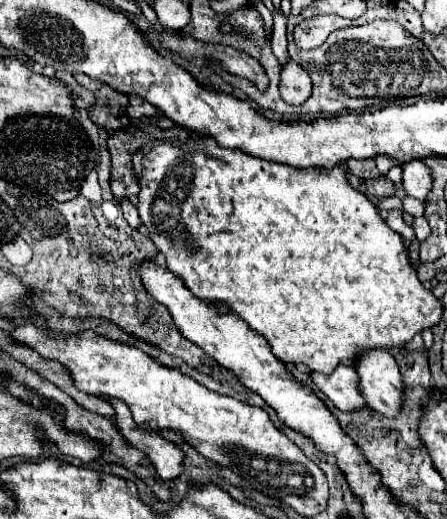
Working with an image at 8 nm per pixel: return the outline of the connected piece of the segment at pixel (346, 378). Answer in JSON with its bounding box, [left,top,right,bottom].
[311,365,369,413]

